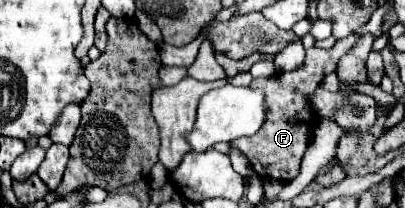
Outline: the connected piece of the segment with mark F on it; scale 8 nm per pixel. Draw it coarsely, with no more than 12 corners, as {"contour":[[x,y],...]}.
{"contour":[[357,35],[309,49],[299,69],[251,81],[269,119],[235,139],[259,177],[299,175],[315,131],[309,97]]}

